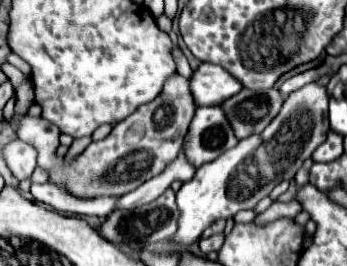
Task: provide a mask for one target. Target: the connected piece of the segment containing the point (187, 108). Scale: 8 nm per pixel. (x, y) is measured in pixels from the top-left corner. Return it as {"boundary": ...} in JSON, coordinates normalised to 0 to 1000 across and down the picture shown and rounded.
{"boundary":[[[499,274],[481,289],[452,372],[395,402],[372,440],[326,470],[326,492],[297,530],[268,530],[233,583],[205,605],[164,590],[170,508],[164,470],[124,440],[95,440],[84,425],[61,432],[49,462],[49,515],[78,545],[107,560],[107,620],[141,650],[141,688],[182,703],[193,726],[228,748],[268,741],[349,741],[395,711],[424,673],[470,650],[470,635],[516,583],[527,515],[539,508],[545,462],[556,447],[562,387],[545,357],[545,305]]]}

